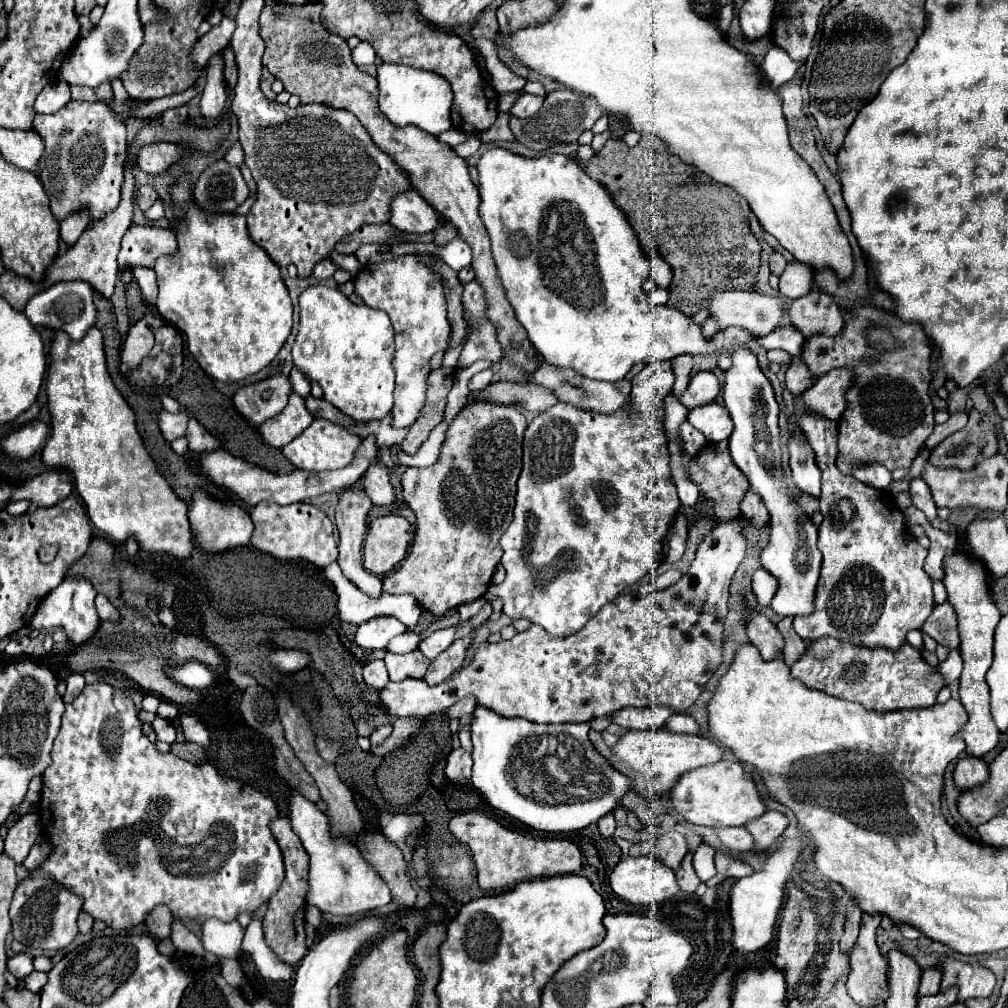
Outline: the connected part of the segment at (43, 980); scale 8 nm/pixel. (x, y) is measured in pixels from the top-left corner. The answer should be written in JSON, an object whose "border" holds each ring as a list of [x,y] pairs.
{"border":[[[33,971],[31,975],[24,978],[26,987],[34,993],[40,993],[47,983],[47,973],[41,971]]]}

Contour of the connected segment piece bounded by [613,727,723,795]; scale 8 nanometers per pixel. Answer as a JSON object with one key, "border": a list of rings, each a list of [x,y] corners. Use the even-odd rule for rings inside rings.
{"border":[[[667,727],[653,731],[627,731],[613,749],[625,765],[633,767],[635,771],[641,771],[647,779],[651,779],[651,789],[657,795],[669,793],[683,773],[703,765],[715,765],[723,759],[723,749],[717,743],[697,735],[673,733]]]}

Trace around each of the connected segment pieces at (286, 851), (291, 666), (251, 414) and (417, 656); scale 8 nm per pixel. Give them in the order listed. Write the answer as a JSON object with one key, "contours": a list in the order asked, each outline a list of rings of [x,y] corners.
{"contours":[[[[279,817],[269,825],[273,837],[277,839],[277,845],[283,853],[283,865],[285,865],[285,879],[281,881],[279,889],[275,895],[269,899],[267,915],[263,917],[263,931],[265,931],[265,941],[267,945],[277,953],[277,957],[285,963],[299,963],[301,957],[307,953],[305,945],[305,915],[303,915],[303,905],[305,905],[305,893],[307,893],[307,875],[309,875],[309,855],[305,853],[299,837],[293,833],[289,819]]],[[[279,649],[275,651],[271,657],[269,657],[271,665],[275,665],[279,671],[283,673],[293,673],[293,671],[299,671],[307,665],[309,661],[309,655],[305,651],[285,651],[285,649]]],[[[271,375],[263,381],[243,385],[233,395],[233,405],[249,425],[259,427],[263,421],[281,413],[293,393],[289,375]]],[[[387,651],[383,661],[389,669],[391,681],[401,681],[401,679],[407,679],[407,677],[423,679],[423,675],[429,667],[429,659],[425,659],[425,655],[421,651],[411,651],[411,653],[405,653],[405,655],[397,655],[397,653]]]]}

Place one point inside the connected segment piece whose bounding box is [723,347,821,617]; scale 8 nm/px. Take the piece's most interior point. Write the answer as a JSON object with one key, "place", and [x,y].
{"place":[792,556]}

